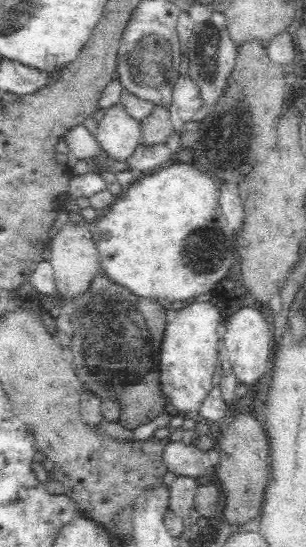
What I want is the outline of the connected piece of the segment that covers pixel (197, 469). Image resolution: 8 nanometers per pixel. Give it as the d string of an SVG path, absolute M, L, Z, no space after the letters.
M171 441L166 443L164 450L164 461L167 462L168 472L173 472L175 475L187 476L191 478L211 478L211 483L218 483L215 480L217 476L217 459L211 451L204 452L195 445L186 445L182 441Z

